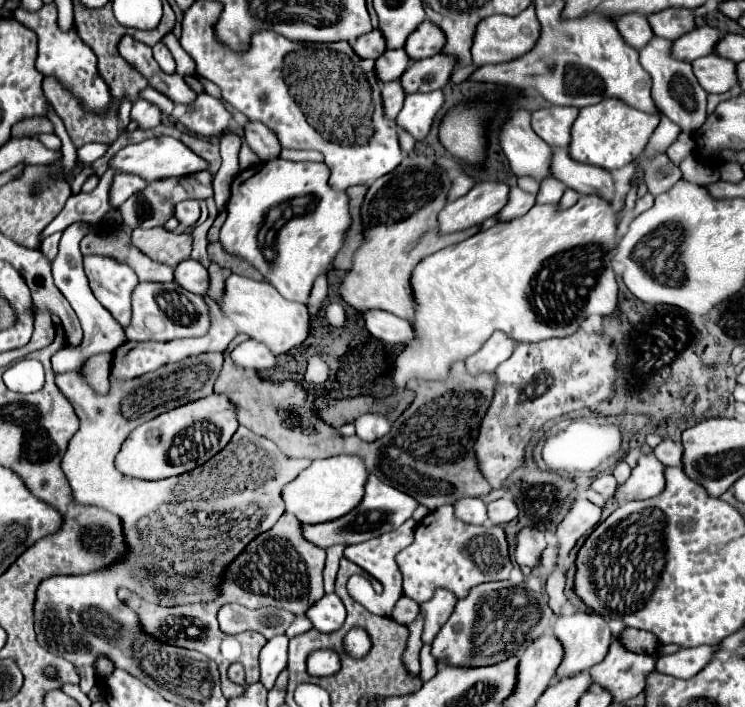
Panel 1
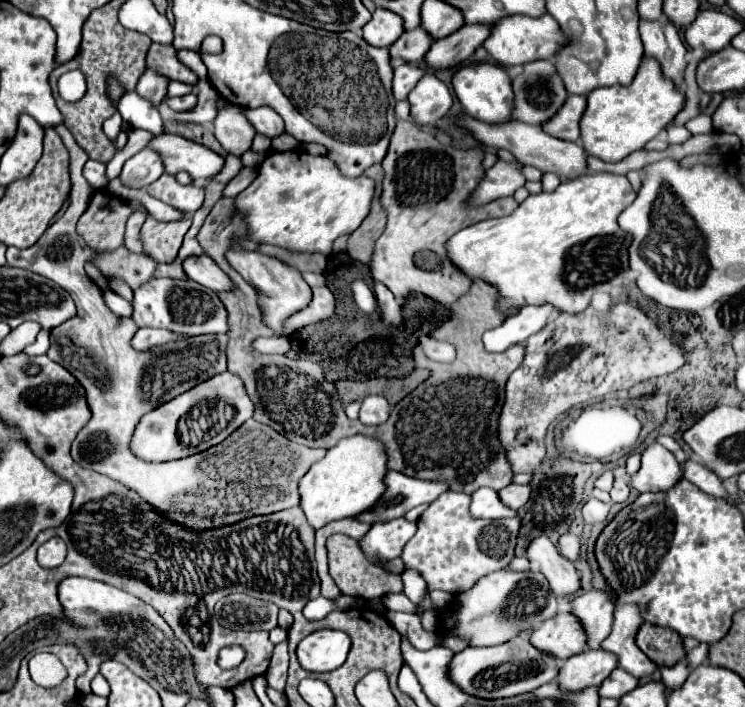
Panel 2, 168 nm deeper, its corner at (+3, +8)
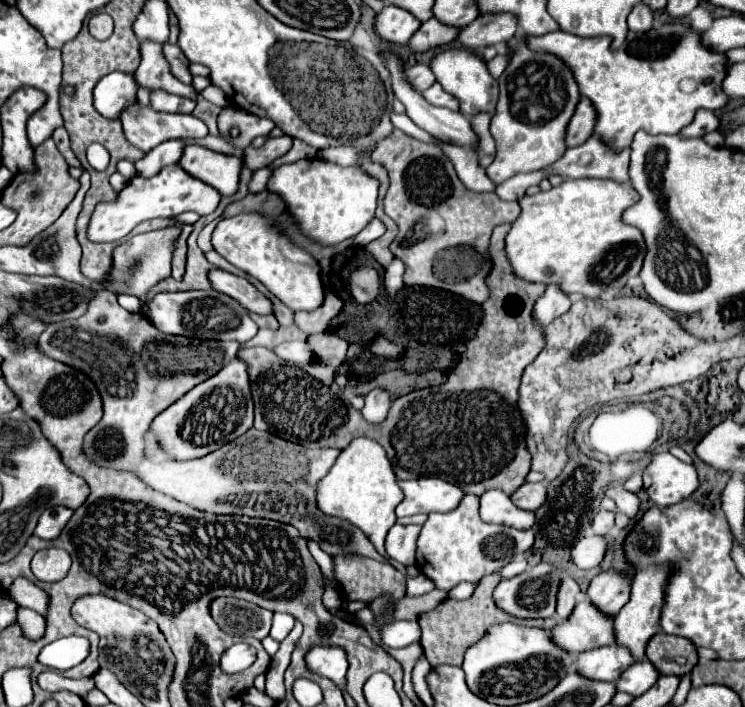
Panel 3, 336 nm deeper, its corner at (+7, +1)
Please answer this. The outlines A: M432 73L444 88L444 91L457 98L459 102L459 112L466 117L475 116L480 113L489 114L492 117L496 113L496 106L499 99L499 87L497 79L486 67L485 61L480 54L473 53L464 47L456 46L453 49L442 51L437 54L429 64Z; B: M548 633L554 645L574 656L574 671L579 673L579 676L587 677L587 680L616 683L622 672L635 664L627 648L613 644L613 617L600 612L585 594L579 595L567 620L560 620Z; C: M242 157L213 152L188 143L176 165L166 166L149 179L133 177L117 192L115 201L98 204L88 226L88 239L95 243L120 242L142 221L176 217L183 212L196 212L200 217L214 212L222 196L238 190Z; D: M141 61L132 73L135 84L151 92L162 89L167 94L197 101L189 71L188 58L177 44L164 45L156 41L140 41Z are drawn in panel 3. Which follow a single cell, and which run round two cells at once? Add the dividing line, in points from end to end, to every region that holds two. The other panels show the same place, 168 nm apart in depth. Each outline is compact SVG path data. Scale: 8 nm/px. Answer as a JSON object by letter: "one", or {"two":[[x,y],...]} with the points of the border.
{"A":"one","B":{"two":[[612,644],[580,651],[574,656]]},"C":{"two":[[177,162],[193,177],[210,185],[221,196]]},"D":{"two":[[163,45],[161,52],[169,65],[171,73],[180,81],[190,85]]}}

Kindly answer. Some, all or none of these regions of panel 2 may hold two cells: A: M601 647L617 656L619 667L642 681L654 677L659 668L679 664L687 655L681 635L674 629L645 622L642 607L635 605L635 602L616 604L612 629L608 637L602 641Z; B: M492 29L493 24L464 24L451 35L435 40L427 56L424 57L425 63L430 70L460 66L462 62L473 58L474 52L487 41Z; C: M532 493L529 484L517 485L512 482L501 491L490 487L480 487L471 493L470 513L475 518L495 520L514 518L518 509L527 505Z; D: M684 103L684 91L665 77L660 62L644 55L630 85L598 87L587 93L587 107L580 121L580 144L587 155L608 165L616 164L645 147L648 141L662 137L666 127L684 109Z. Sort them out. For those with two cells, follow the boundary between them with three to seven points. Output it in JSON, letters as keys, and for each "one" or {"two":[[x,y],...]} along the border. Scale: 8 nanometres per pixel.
{"A":{"two":[[644,621],[636,634],[635,643],[658,668]]},"B":"one","C":{"two":[[499,492],[499,498],[505,504],[517,510]]},"D":"one"}

